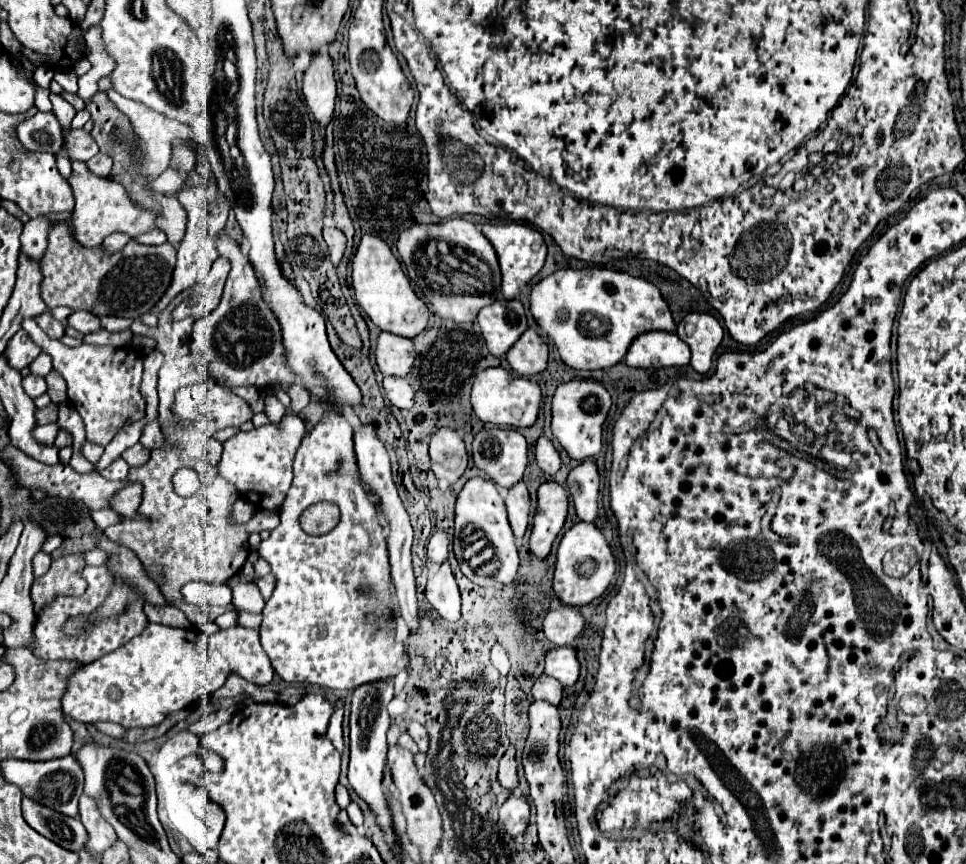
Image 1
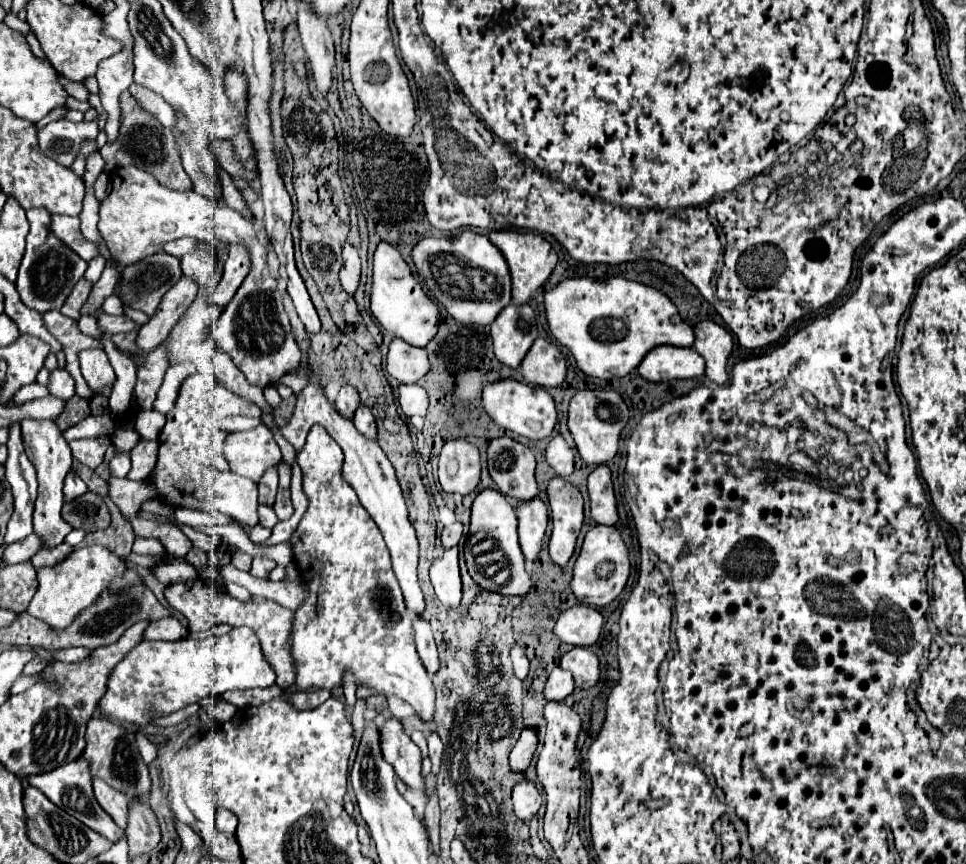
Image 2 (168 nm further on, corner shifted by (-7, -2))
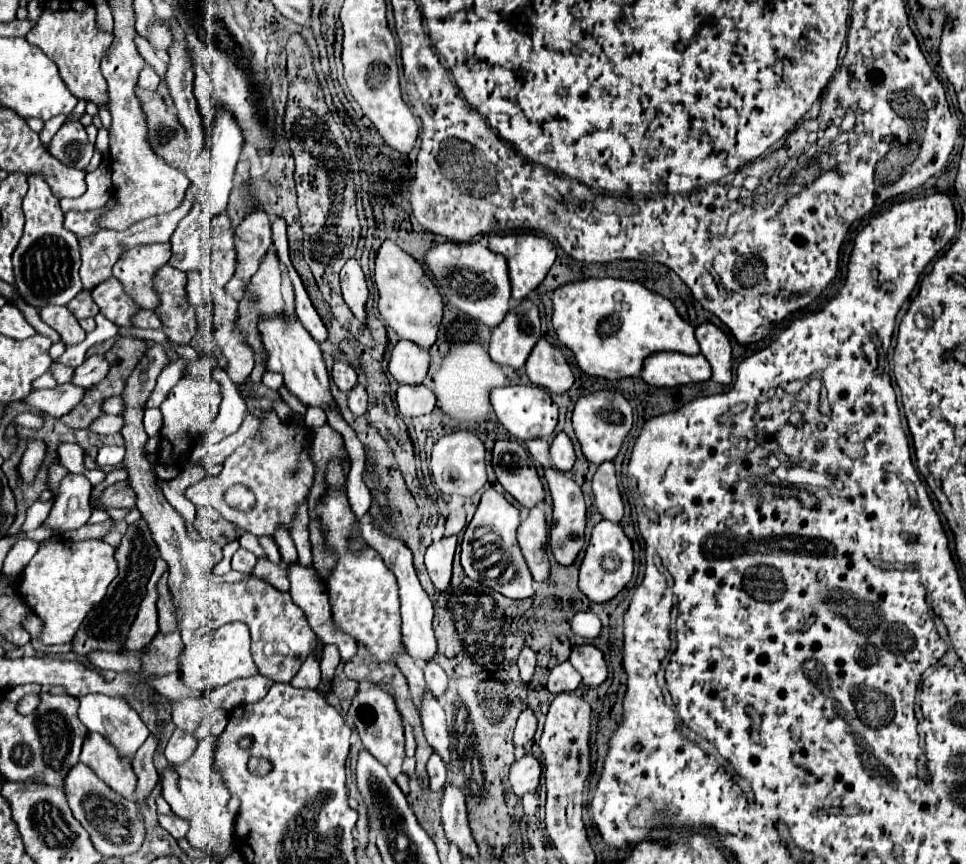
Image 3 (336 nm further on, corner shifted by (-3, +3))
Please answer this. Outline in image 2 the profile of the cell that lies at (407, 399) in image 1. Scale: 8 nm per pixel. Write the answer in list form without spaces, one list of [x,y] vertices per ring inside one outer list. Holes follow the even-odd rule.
[[[401,385],[399,405],[407,417],[413,417],[413,415],[425,417],[427,407],[429,407],[429,395],[421,385]]]

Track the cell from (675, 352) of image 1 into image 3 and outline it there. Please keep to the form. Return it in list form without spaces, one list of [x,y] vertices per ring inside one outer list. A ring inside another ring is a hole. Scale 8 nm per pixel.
[[[653,354],[643,362],[641,378],[651,386],[673,388],[691,382],[705,382],[711,378],[709,362],[697,354]]]

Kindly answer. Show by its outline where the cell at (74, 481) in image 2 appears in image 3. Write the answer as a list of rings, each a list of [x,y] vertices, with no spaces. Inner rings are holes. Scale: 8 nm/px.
[[[67,474],[57,488],[57,498],[43,526],[53,532],[67,532],[81,528],[91,516],[91,504],[89,504],[91,490],[93,486],[85,476]]]

